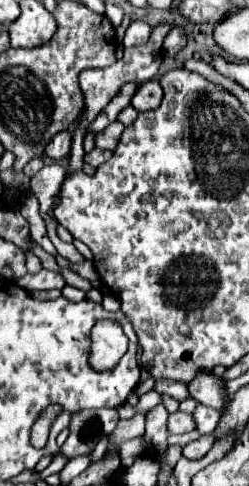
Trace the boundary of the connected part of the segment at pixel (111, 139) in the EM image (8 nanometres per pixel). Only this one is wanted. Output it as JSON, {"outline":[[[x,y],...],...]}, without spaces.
{"outline":[[[120,121],[111,123],[104,129],[104,133],[98,133],[98,135],[95,136],[95,146],[100,149],[110,149],[110,151],[114,151],[116,145],[118,145],[118,141],[120,141],[122,131],[124,131],[124,125],[122,125]]]}

